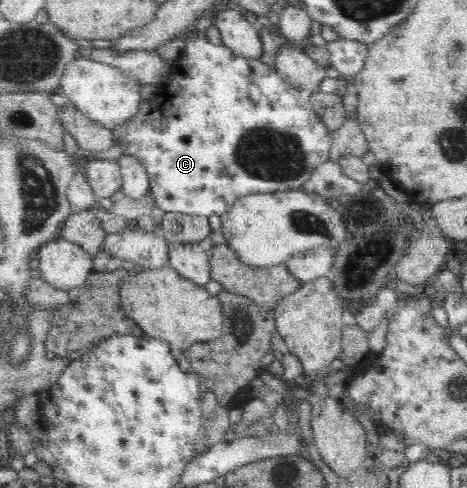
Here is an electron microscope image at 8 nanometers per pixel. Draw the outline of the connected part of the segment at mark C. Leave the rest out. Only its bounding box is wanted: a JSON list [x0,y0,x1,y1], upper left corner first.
[113,30,332,218]

